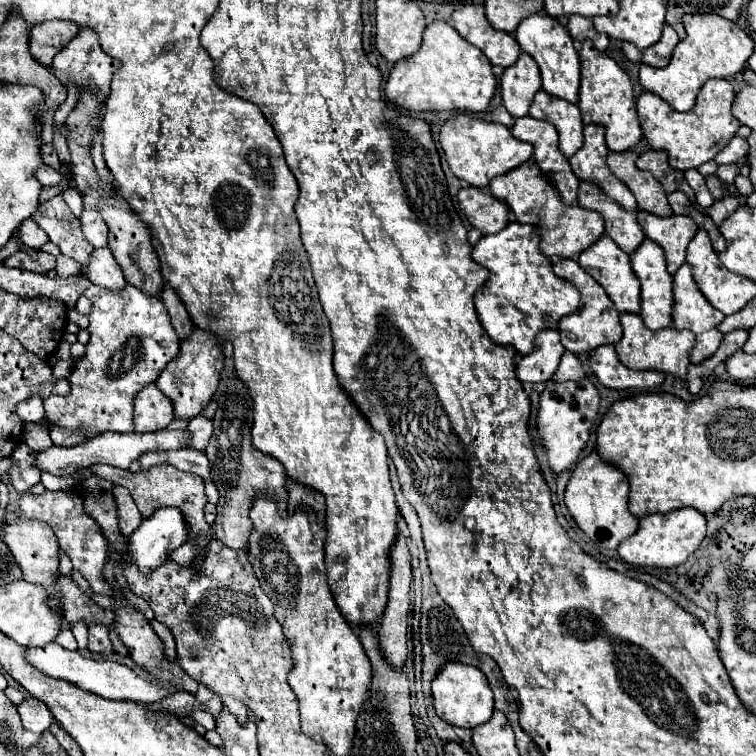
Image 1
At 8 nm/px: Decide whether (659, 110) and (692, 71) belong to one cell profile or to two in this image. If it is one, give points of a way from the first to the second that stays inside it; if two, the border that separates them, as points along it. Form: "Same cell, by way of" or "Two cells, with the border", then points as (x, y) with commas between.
Two cells, with the border (645, 92), (654, 93), (657, 97), (661, 97), (675, 111), (685, 112), (695, 106), (698, 92), (709, 79), (723, 78), (730, 80)

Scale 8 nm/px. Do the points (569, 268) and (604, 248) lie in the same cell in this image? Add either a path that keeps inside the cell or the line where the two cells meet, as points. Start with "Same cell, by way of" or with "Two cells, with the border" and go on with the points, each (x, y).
Two cells, with the border (577, 259), (583, 271), (592, 275), (593, 279), (605, 289), (620, 314)

